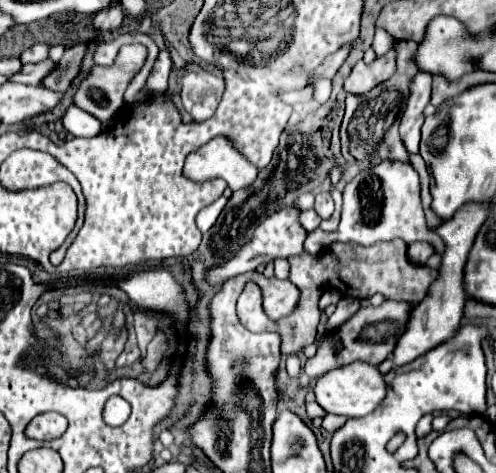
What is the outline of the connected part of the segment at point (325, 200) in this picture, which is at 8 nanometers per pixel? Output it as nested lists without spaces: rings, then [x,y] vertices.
[[[318,192],[316,194],[316,204],[314,204],[314,210],[322,216],[322,218],[330,218],[330,214],[334,212],[334,202],[332,202],[332,196],[328,192]]]

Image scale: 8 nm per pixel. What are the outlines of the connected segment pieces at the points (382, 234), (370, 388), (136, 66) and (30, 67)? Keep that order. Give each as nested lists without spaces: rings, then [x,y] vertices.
[[[382,162],[370,170],[362,170],[348,186],[344,188],[344,206],[342,220],[338,230],[322,232],[316,228],[308,234],[304,242],[304,250],[308,254],[320,254],[332,242],[358,242],[362,246],[370,246],[378,240],[394,240],[402,238],[406,244],[414,240],[428,240],[436,248],[438,254],[444,254],[444,240],[430,232],[424,216],[424,208],[420,202],[420,178],[418,172],[410,164],[402,162]]]
[[[352,362],[348,366],[330,370],[328,374],[320,376],[314,386],[316,402],[330,414],[342,414],[346,418],[360,418],[370,412],[374,412],[382,400],[386,398],[386,384],[384,374],[378,370],[378,366],[372,366],[368,362]]]
[[[128,44],[128,46],[120,48],[120,54],[118,54],[114,66],[94,66],[90,76],[80,84],[80,88],[74,96],[74,104],[78,108],[82,108],[84,112],[92,114],[94,118],[98,118],[100,122],[114,120],[114,116],[124,106],[124,90],[126,90],[128,82],[132,80],[132,74],[136,74],[136,70],[140,70],[140,66],[144,64],[144,58],[146,58],[146,48],[140,44]]]
[[[42,60],[38,64],[24,64],[18,74],[14,74],[10,80],[20,84],[40,84],[52,70],[56,68],[56,62]]]

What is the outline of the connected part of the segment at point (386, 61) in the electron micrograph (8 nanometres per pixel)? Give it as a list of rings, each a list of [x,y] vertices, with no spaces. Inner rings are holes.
[[[392,48],[388,54],[378,56],[374,62],[366,64],[360,60],[354,68],[352,74],[344,82],[344,90],[352,94],[364,94],[378,86],[380,82],[388,80],[396,70],[396,50]]]

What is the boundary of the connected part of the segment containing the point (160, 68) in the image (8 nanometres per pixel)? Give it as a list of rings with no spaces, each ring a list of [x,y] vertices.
[[[162,48],[158,54],[158,60],[146,80],[146,90],[156,94],[164,92],[168,86],[168,76],[170,76],[170,66],[172,66],[171,51],[168,48]]]

